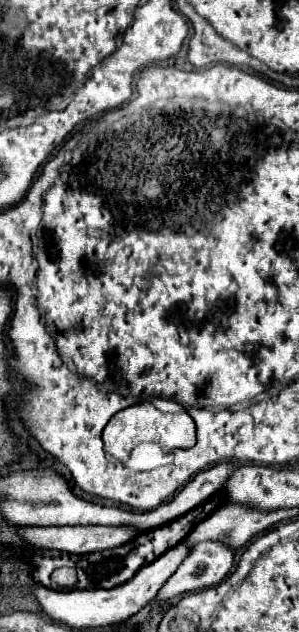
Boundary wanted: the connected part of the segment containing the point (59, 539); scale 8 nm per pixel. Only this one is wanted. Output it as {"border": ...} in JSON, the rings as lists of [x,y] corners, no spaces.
{"border":[[[25,526],[21,528],[21,536],[23,540],[31,542],[33,546],[41,546],[41,548],[55,548],[55,550],[63,550],[63,552],[71,552],[71,554],[89,554],[93,550],[105,550],[105,548],[117,548],[123,542],[131,542],[131,538],[135,538],[139,534],[139,530],[135,526],[49,526],[49,528],[33,528],[33,526]]]}

